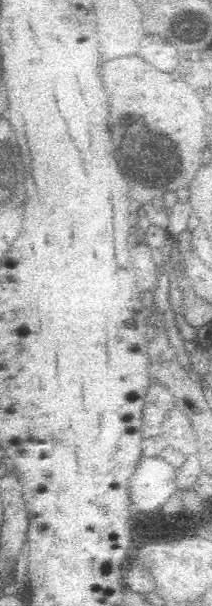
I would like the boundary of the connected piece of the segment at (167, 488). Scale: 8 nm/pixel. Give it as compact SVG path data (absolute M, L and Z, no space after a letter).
M141 458L127 480L131 511L155 512L165 507L165 500L175 490L175 472L161 458Z

